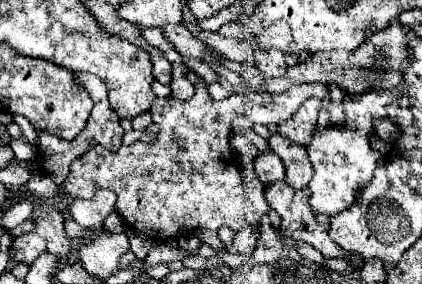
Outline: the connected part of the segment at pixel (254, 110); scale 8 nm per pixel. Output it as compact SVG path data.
M196 84L196 94L194 94L190 100L178 100L178 98L174 98L174 96L170 96L170 98L156 98L156 100L152 102L150 114L152 114L152 120L160 126L160 132L156 134L156 140L154 140L152 144L150 144L150 142L134 142L132 146L120 146L116 152L110 152L110 150L106 150L104 146L94 146L94 148L90 148L82 158L78 158L78 162L72 162L70 174L68 174L68 178L64 180L62 188L64 188L64 192L66 192L70 198L90 198L90 196L94 196L100 188L114 190L116 196L118 196L118 200L116 200L116 212L118 212L138 234L146 234L146 236L156 238L156 240L178 238L178 236L182 236L182 234L188 234L188 232L194 232L194 230L202 230L202 228L218 230L220 226L228 226L228 228L232 228L234 232L240 232L240 230L246 228L246 226L260 226L260 222L256 222L260 216L256 214L256 210L254 210L254 206L252 206L248 194L246 194L244 188L242 188L242 176L240 176L240 172L238 172L238 166L232 162L233 157L232 152L230 152L232 118L236 118L238 114L244 114L244 116L248 116L248 118L254 118L254 122L260 122L260 124L266 124L266 126L268 126L268 124L278 124L278 122L288 120L292 114L296 114L296 110L298 110L298 108L302 106L302 102L306 102L308 98L318 98L318 100L322 100L322 102L324 102L324 100L330 102L330 92L328 92L326 84L300 84L300 86L292 86L290 90L280 92L280 94L268 94L268 92L260 92L260 94L232 94L232 96L228 96L228 98L216 102L216 100L212 100L212 98L208 96L206 84Z

